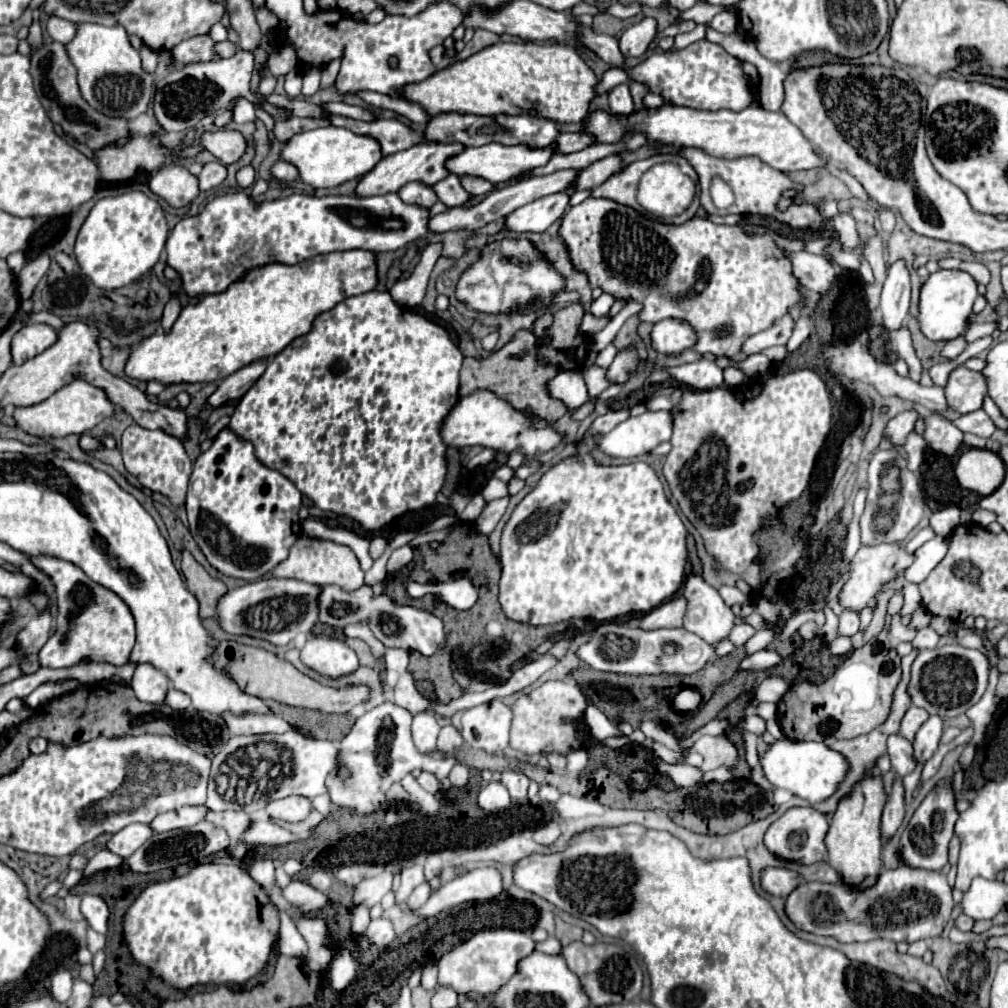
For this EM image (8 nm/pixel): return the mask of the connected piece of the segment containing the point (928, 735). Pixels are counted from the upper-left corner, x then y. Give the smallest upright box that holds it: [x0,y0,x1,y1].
[912,716,942,764]

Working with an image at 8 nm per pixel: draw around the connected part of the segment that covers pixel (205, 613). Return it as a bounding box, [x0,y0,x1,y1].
[182,552,228,618]

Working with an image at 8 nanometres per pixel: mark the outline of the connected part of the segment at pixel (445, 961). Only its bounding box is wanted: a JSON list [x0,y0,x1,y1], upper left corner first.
[438,928,534,998]

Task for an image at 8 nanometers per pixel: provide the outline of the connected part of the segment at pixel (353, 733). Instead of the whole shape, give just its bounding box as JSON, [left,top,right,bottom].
[326,702,454,816]

